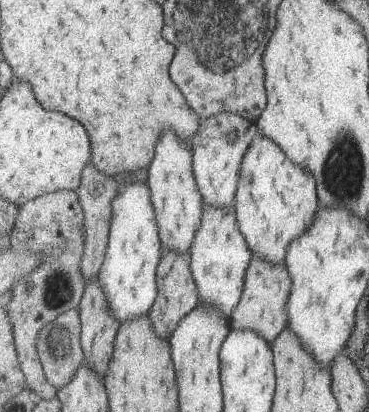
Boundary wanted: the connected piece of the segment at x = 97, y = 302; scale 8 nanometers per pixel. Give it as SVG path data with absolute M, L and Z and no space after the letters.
M93 277L86 286L84 297L80 302L81 338L79 349L86 354L85 362L105 376L111 365L116 338L122 327L122 322L116 317L111 308L106 290L99 277Z

